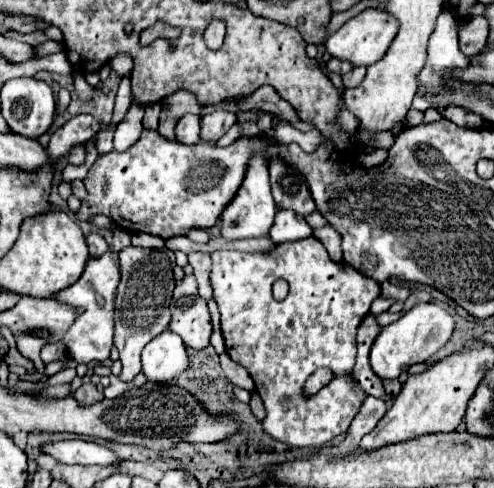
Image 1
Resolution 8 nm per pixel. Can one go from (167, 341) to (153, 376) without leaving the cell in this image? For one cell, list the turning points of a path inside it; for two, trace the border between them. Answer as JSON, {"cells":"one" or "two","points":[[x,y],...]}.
{"cells":"one","points":[[169,361]]}

